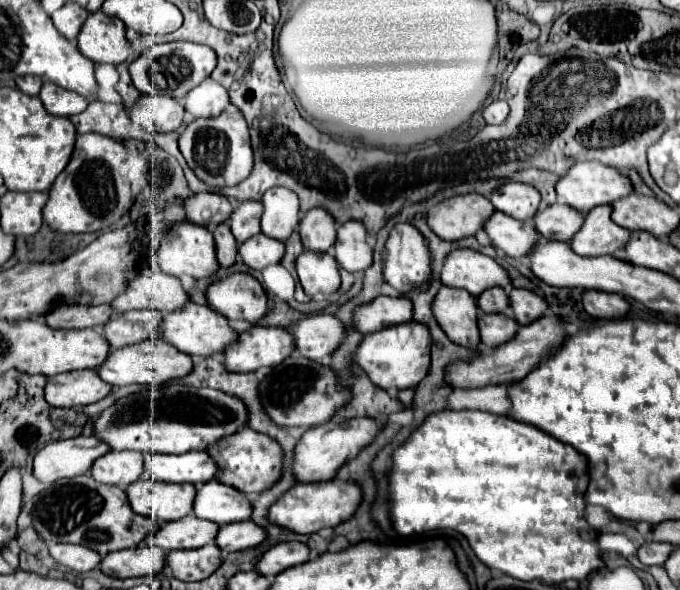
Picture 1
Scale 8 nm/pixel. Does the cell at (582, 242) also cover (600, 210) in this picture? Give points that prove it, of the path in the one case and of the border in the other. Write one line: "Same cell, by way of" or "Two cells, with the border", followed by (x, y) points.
Same cell, by way of (590, 226)

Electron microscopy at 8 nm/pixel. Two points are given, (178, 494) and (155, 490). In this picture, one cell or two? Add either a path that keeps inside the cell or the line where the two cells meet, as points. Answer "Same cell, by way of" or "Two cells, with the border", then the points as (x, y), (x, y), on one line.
Same cell, by way of (167, 495)

